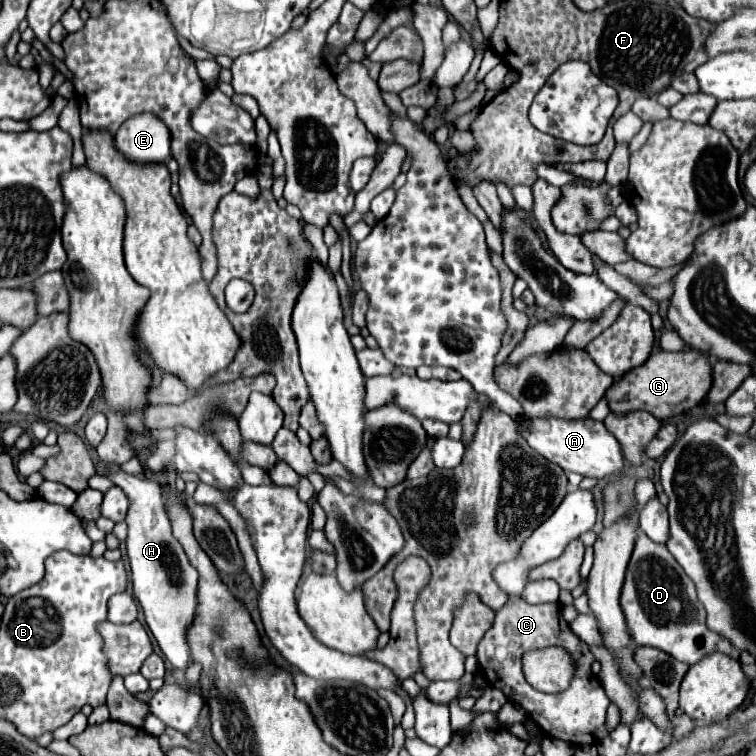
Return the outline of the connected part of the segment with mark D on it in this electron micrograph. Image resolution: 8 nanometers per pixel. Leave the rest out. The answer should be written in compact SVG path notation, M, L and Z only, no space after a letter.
M639 533L635 541L635 551L631 555L625 585L621 591L621 609L629 621L629 633L633 643L663 649L671 657L695 665L711 653L725 653L739 659L739 651L729 645L723 637L705 627L705 611L695 595L695 585L689 581L685 571L677 565L675 557L665 545L657 545Z

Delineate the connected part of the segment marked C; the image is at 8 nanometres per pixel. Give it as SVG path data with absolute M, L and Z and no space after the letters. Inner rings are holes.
M509 597L507 605L501 611L497 611L493 627L481 639L477 659L489 685L501 689L507 695L507 699L523 707L527 717L533 719L539 725L539 729L549 737L567 741L571 745L595 745L607 737L609 697L601 687L597 675L591 673L593 655L589 651L589 645L575 637L575 633L563 621L559 603L527 605L521 597ZM545 647L561 647L575 661L575 675L571 679L569 689L563 693L541 693L533 689L523 675L521 657L527 651Z

